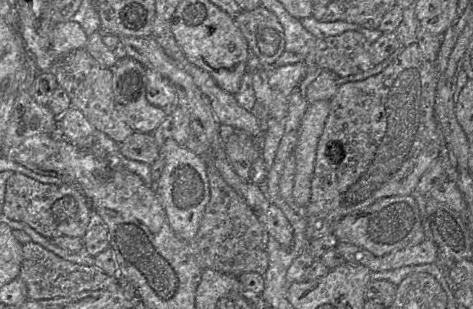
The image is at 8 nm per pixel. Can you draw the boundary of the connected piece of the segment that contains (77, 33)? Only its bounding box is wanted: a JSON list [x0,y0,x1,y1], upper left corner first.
[51,21,88,60]

